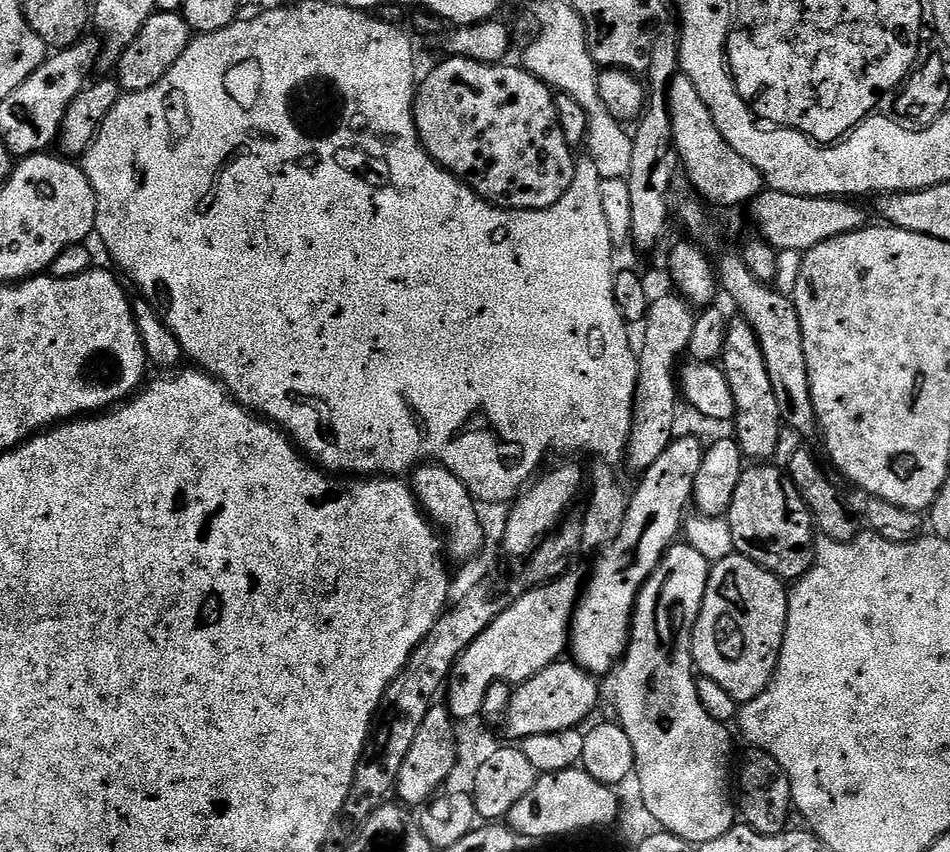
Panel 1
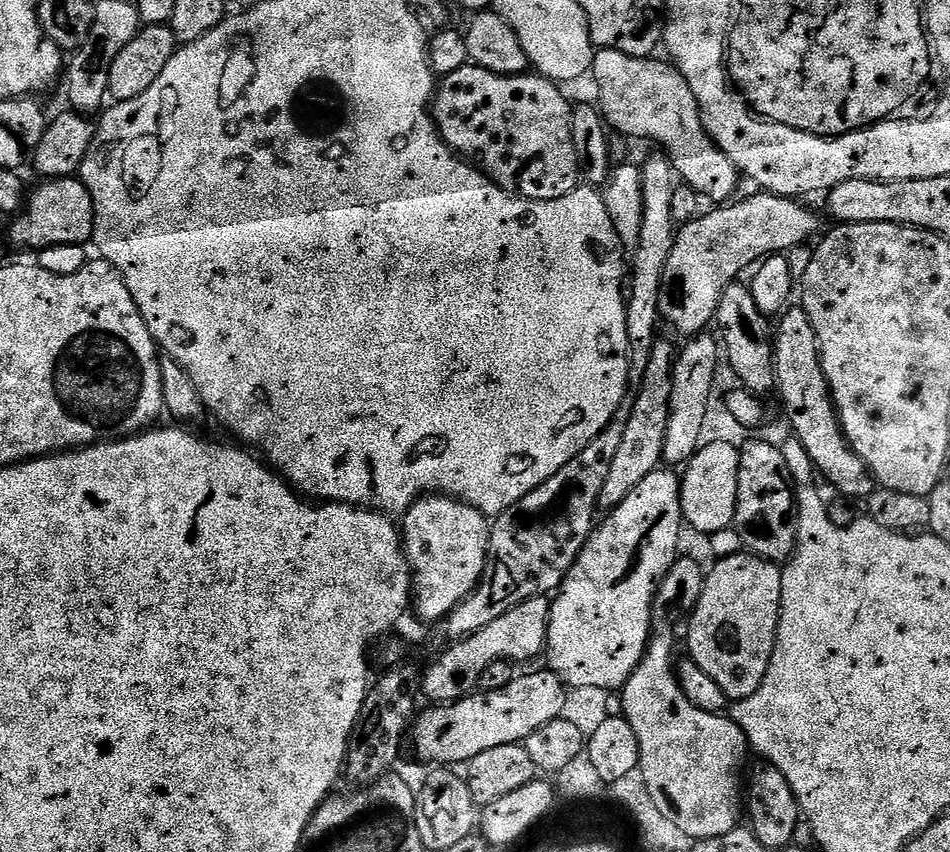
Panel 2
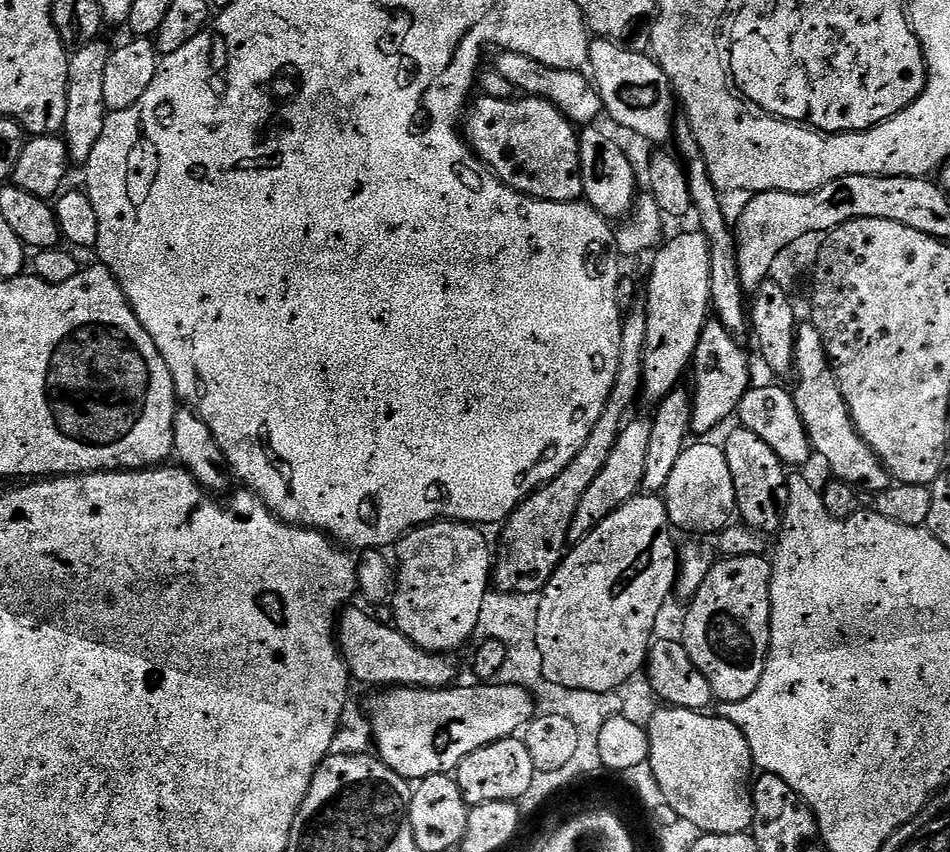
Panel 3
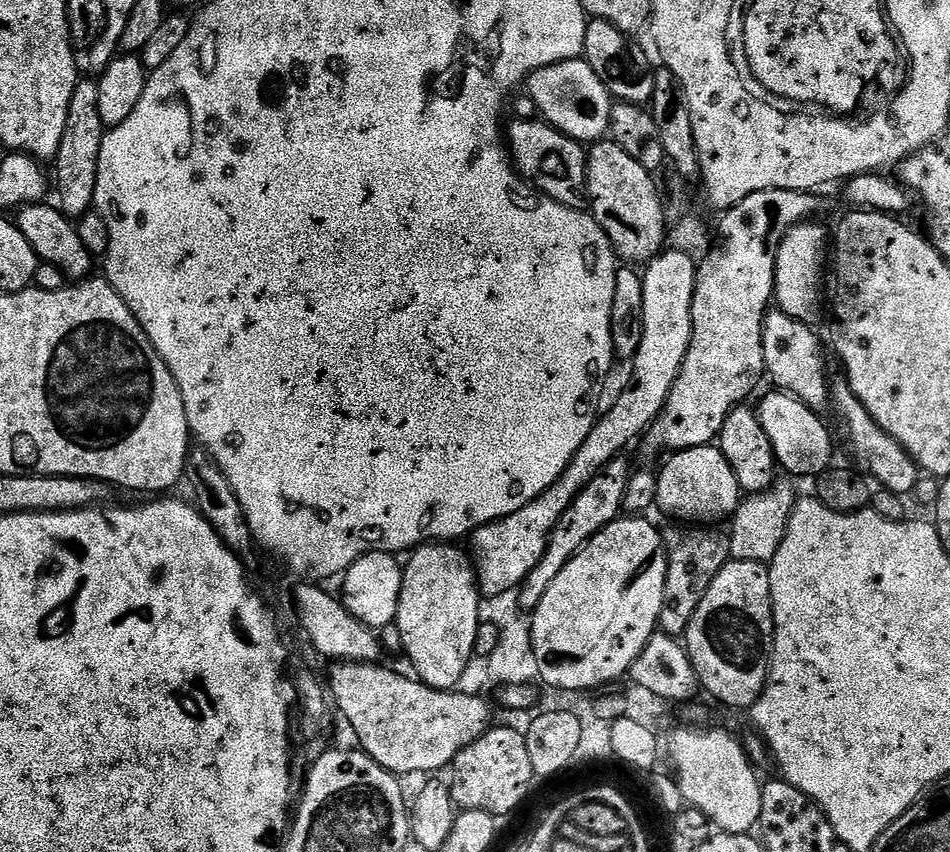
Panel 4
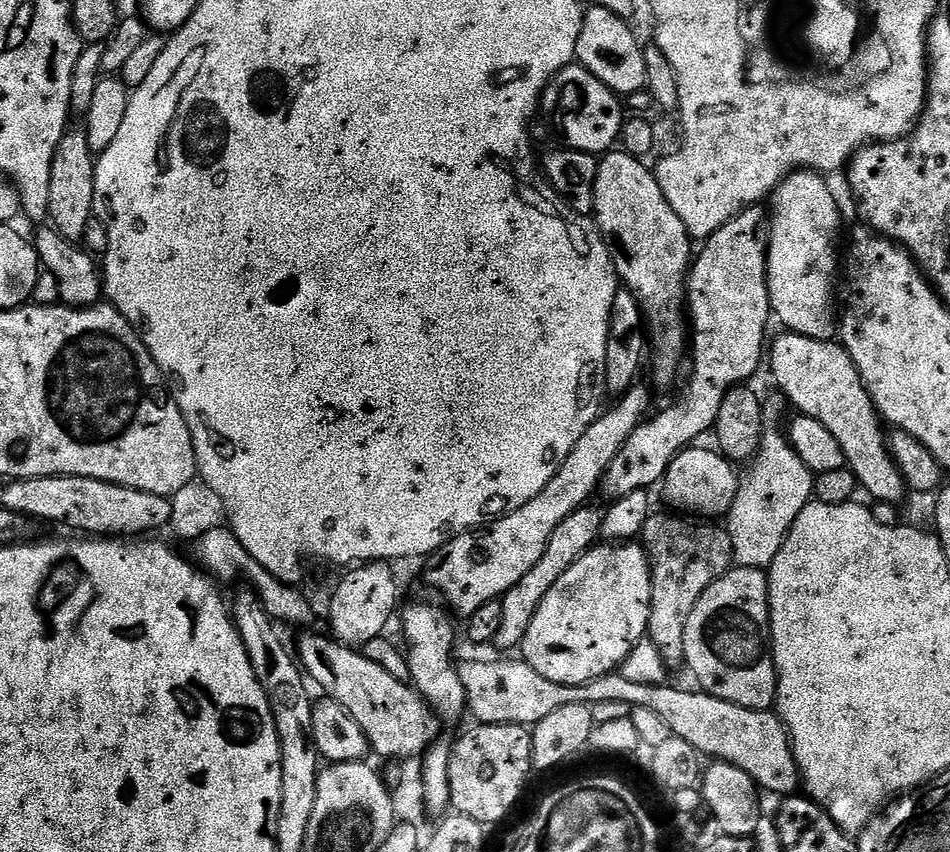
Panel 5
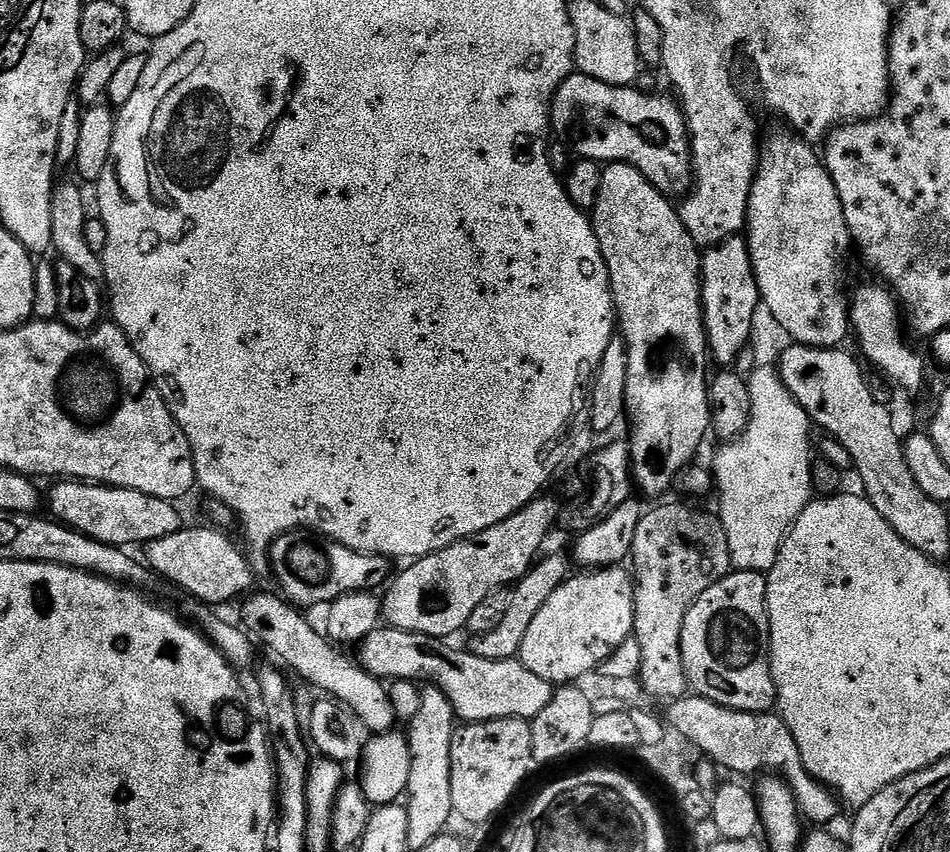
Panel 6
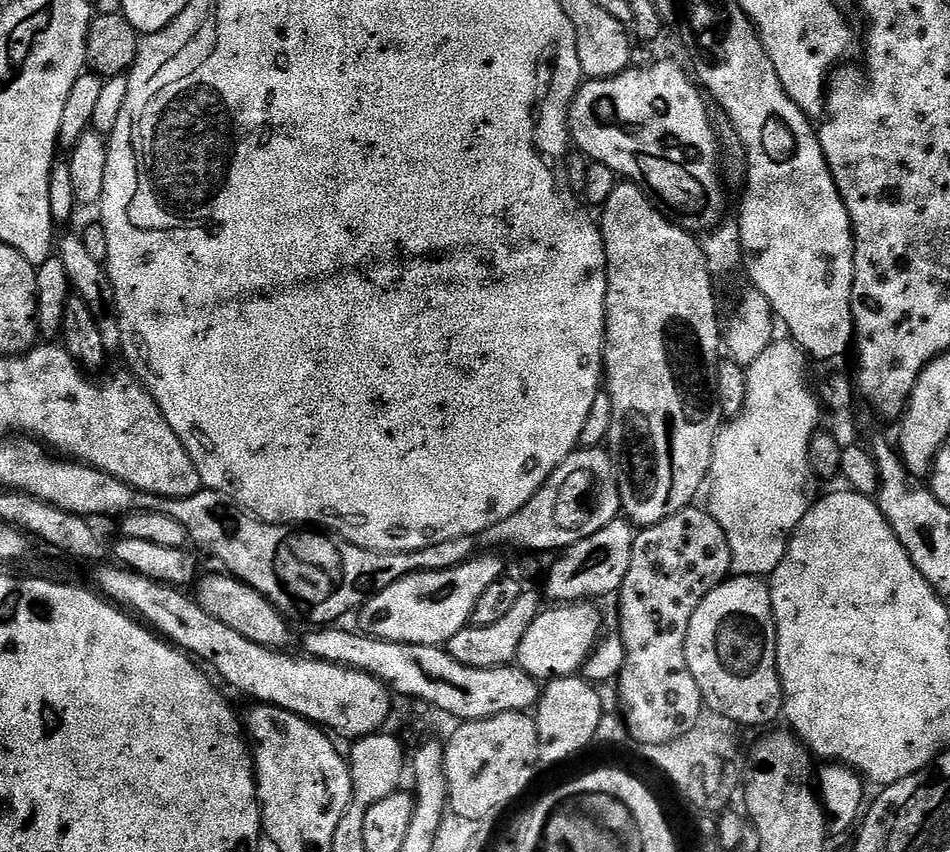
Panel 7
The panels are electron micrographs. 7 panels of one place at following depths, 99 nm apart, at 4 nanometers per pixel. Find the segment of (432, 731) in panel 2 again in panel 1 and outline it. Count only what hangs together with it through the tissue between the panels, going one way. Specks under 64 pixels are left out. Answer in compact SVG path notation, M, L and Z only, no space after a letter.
M557 662L546 666L546 670L542 670L538 674L534 674L530 679L522 684L515 685L512 697L510 698L510 706L502 717L502 724L508 727L508 732L513 736L516 742L525 740L527 736L534 734L554 734L562 730L570 730L571 728L580 728L583 720L591 714L596 708L596 703L600 700L600 688L597 677L591 672L584 671L579 664L575 662Z

